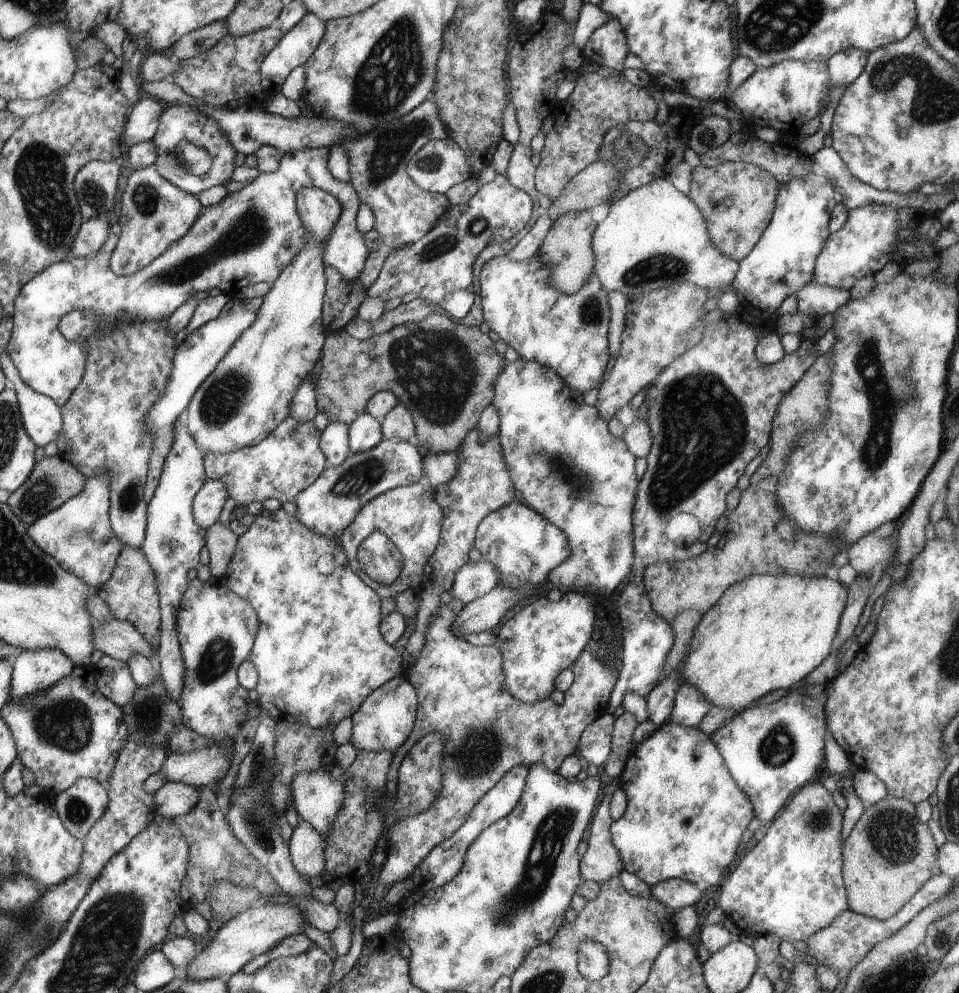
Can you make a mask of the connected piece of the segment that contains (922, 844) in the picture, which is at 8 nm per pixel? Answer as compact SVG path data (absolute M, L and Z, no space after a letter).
M888 795L865 808L850 836L844 841L846 892L853 912L886 920L899 911L932 878L936 844L928 826L918 820L916 806L908 800Z

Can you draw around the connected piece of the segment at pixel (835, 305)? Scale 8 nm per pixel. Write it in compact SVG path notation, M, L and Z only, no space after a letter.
M814 280L802 286L795 295L798 297L800 314L808 314L816 320L836 312L851 300L848 290L822 286L822 284L816 284Z

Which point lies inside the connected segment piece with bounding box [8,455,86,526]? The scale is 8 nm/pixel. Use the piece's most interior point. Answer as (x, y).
(54, 481)

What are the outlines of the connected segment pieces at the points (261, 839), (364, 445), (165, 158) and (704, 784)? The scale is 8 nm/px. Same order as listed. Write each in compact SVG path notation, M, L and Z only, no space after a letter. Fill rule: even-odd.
M263 709L258 716L259 726L256 736L252 740L252 748L238 770L236 782L234 782L232 796L230 796L230 807L226 812L226 821L236 834L238 840L245 845L245 848L253 854L270 876L274 877L280 893L284 894L284 900L292 906L296 906L306 922L314 926L317 930L330 934L338 922L340 922L339 912L334 904L322 904L312 896L312 886L304 876L301 876L293 866L289 854L288 842L281 836L282 815L278 814L271 801L272 764L274 764L274 728L277 722Z
M364 412L349 425L349 444L352 454L366 452L378 446L384 439L381 422L370 413Z
M188 102L166 106L158 124L158 133L152 142L158 150L155 165L161 176L184 192L192 193L194 197L202 190L224 185L224 182L232 178L232 172L236 168L234 158L238 152L234 150L233 144L230 144L228 136L218 128L212 118L192 108ZM188 164L190 168L194 168L194 172L198 172L198 176L190 174ZM210 171L212 174L209 174Z
M666 722L654 734L631 750L619 776L619 788L627 797L626 812L616 820L610 832L624 867L648 886L679 879L699 886L718 886L730 868L744 830L754 818L752 802L738 788L712 737L698 727Z

